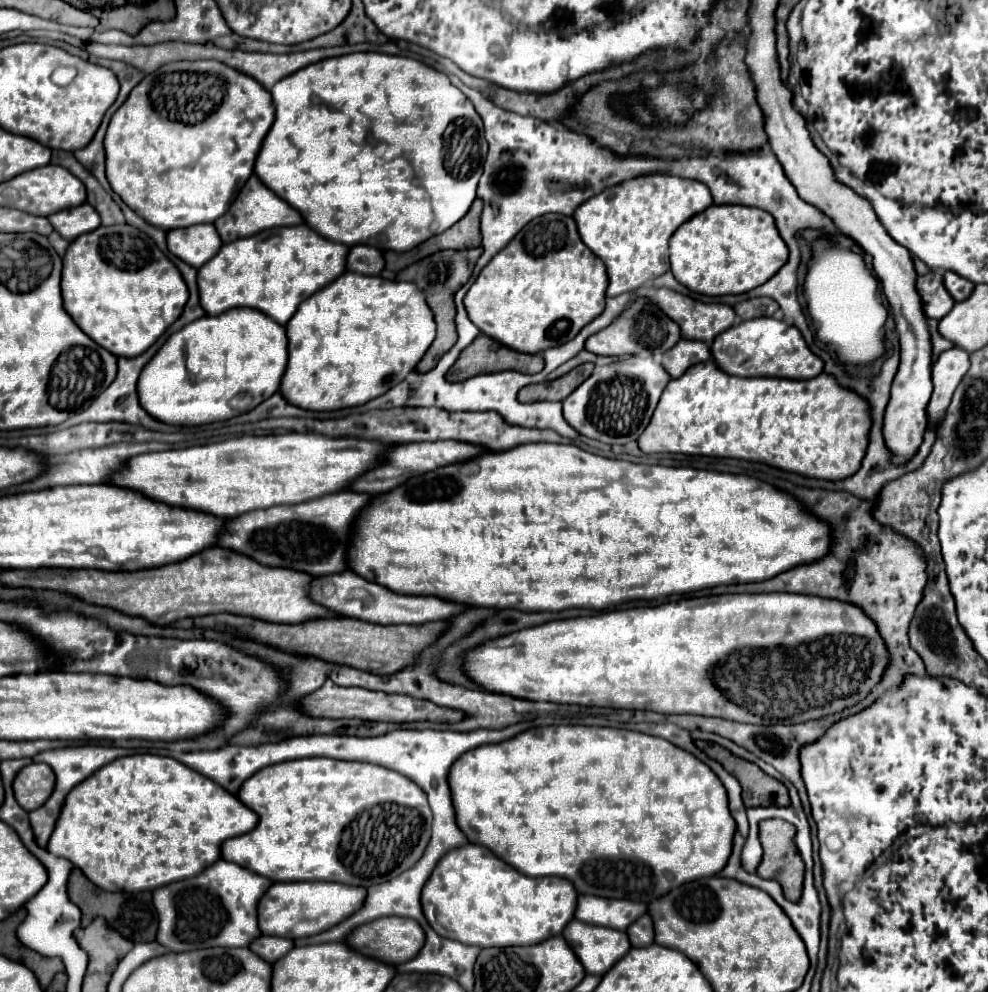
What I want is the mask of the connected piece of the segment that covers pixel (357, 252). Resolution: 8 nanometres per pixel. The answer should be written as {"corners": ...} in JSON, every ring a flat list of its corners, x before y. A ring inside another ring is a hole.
{"corners":[[351,246,345,262,347,272,355,274,367,274,367,276,379,276,383,270,383,254,373,246]]}

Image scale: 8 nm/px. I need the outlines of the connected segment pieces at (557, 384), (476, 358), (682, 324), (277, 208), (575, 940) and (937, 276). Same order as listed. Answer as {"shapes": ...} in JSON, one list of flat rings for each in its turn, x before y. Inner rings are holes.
{"shapes":[[[581,364,569,374,553,380,553,382,541,382,533,386,525,386,519,390,517,400,519,402,563,402,581,382,585,382,593,372,593,364]],[[479,334,459,356,453,368,447,372,449,382,467,380,477,374,515,370,521,374,537,374,543,368,541,354,523,354,505,346,497,348,497,342,485,334]],[[653,286,637,288,633,294,633,300,637,300,637,298,647,298,655,306,659,306,659,310,663,314,667,314,673,322,679,324,681,338,685,338,685,340,701,340,705,344,711,344,717,334,725,332,735,322,735,312,731,306,727,306,727,304,705,304,705,302,693,300,689,296,683,296,679,292,673,292,669,288,653,288]],[[253,174,249,178,249,182,239,190,237,198,233,200,233,204,227,208,227,212,217,218,215,228,223,240,223,244,229,244,237,238,247,238,247,236,255,236,263,230,269,228,279,228,279,226,297,226,303,224,301,214,297,214,297,210,293,210,287,202,281,202,281,198,277,198,277,194,273,194,269,188,265,188,261,184,261,180]],[[571,920,565,926,563,938,569,942,585,972,597,976,603,976,607,970,611,970,611,966,619,962,631,948,625,932,591,926,577,920]],[[933,270,925,276,919,276,917,278,917,292,921,296,923,312,927,318,941,320,945,314,949,314,949,310,955,304,955,300,951,298,947,288,943,286,943,272,941,270]]]}

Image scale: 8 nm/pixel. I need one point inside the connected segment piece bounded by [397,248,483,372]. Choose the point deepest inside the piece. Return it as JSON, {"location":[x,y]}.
{"location":[439,276]}

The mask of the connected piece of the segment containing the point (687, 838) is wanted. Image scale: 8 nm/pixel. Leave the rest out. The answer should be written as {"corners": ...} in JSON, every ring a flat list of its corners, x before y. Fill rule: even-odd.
{"corners":[[597,726,529,728,517,734,515,738,509,738,507,742,485,744,459,756,449,770,449,788,451,788,451,802,453,802,457,826,461,828,461,832,467,836,471,844,489,848,493,854,497,854,497,858,501,858,503,862,507,862,509,866,513,866,525,876,531,876,531,878,559,876,569,880,579,894,597,894,605,898,629,898,629,900,651,902,653,898,667,894,673,886,681,886,685,882,691,882,693,878,719,874,731,854,733,834,737,828,735,820,729,814,727,792,721,780,711,772,707,764,703,764,687,750,677,748,675,744,663,738,631,732,631,730,617,730,617,728,597,728]]}

